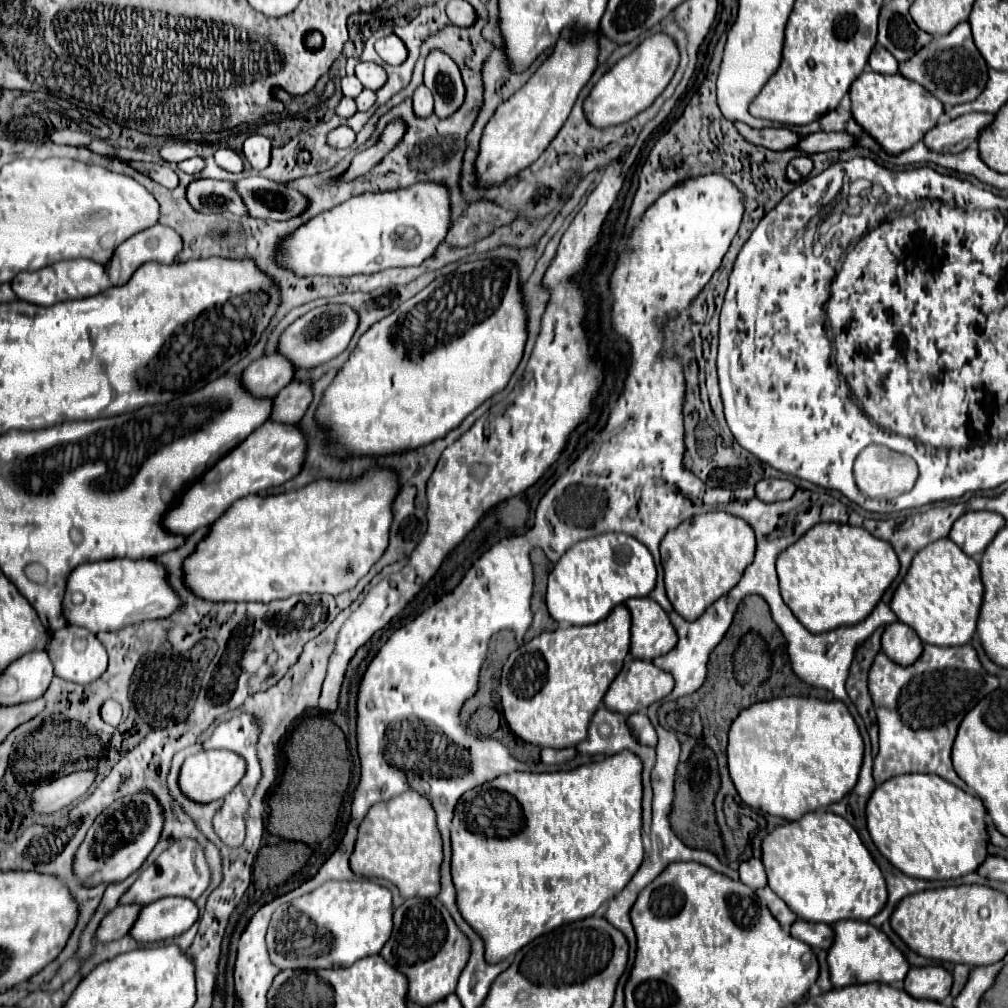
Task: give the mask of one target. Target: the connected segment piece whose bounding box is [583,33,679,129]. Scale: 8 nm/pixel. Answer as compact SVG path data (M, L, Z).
M655 33L647 37L637 49L633 49L627 57L619 59L591 89L591 93L583 101L585 119L589 125L597 129L621 125L641 111L645 111L669 85L675 69L679 65L679 51L673 41L665 33Z

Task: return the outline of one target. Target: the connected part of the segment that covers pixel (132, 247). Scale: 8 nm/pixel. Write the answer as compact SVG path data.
M159 223L143 233L137 233L135 237L129 237L113 254L121 261L119 283L127 283L129 277L137 271L137 267L141 267L147 261L171 265L181 249L183 249L181 237L171 227Z

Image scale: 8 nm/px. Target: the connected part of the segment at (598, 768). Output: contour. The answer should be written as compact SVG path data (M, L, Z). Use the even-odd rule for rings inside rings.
M621 751L615 755L605 757L603 761L587 763L571 771L553 771L553 773L505 773L499 775L475 789L463 793L455 805L453 821L451 821L451 877L455 885L455 901L461 917L471 925L471 929L483 939L485 943L485 961L499 963L507 955L517 953L527 941L557 929L559 925L579 921L583 917L593 915L599 905L615 897L623 885L635 875L635 869L643 863L643 841L641 841L641 761L631 751Z

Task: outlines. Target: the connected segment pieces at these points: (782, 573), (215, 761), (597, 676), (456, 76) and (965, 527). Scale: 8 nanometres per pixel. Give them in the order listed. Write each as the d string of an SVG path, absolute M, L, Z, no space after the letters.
M841 523L813 525L777 557L781 597L811 633L825 633L841 625L859 623L871 613L897 573L899 559L891 545L861 527Z
M199 751L197 755L191 755L183 761L179 771L179 787L183 795L187 795L195 803L211 803L217 799L223 799L243 777L245 773L245 761L227 751Z
M617 605L607 619L583 625L583 627L561 627L551 633L541 633L531 641L523 643L513 651L501 669L499 681L499 701L503 707L505 721L509 729L523 741L537 745L537 747L553 747L565 749L575 747L577 743L587 737L587 725L603 701L603 693L607 693L615 673L619 673L621 663L627 655L629 643L629 629L631 629L631 615L627 613L625 605Z
M433 49L425 59L425 85L435 97L435 113L439 117L449 117L463 103L465 87L459 67L439 49Z
M967 511L953 523L949 539L953 539L967 555L981 555L985 545L1005 525L1005 519L993 511Z

